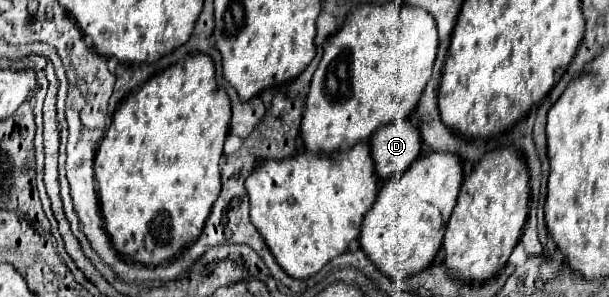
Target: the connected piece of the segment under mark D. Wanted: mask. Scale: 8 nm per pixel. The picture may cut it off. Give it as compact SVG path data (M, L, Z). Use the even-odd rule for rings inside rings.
M408 119L380 127L370 139L370 157L374 159L376 175L380 179L402 175L418 157L420 147L422 139L418 129Z

